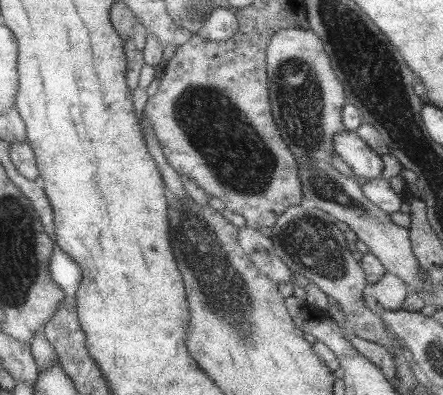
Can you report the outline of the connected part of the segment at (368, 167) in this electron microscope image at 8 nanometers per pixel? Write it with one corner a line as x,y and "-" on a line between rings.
355,130
335,133
332,137
332,148
335,155
339,155
359,181
382,178
381,156
355,134

